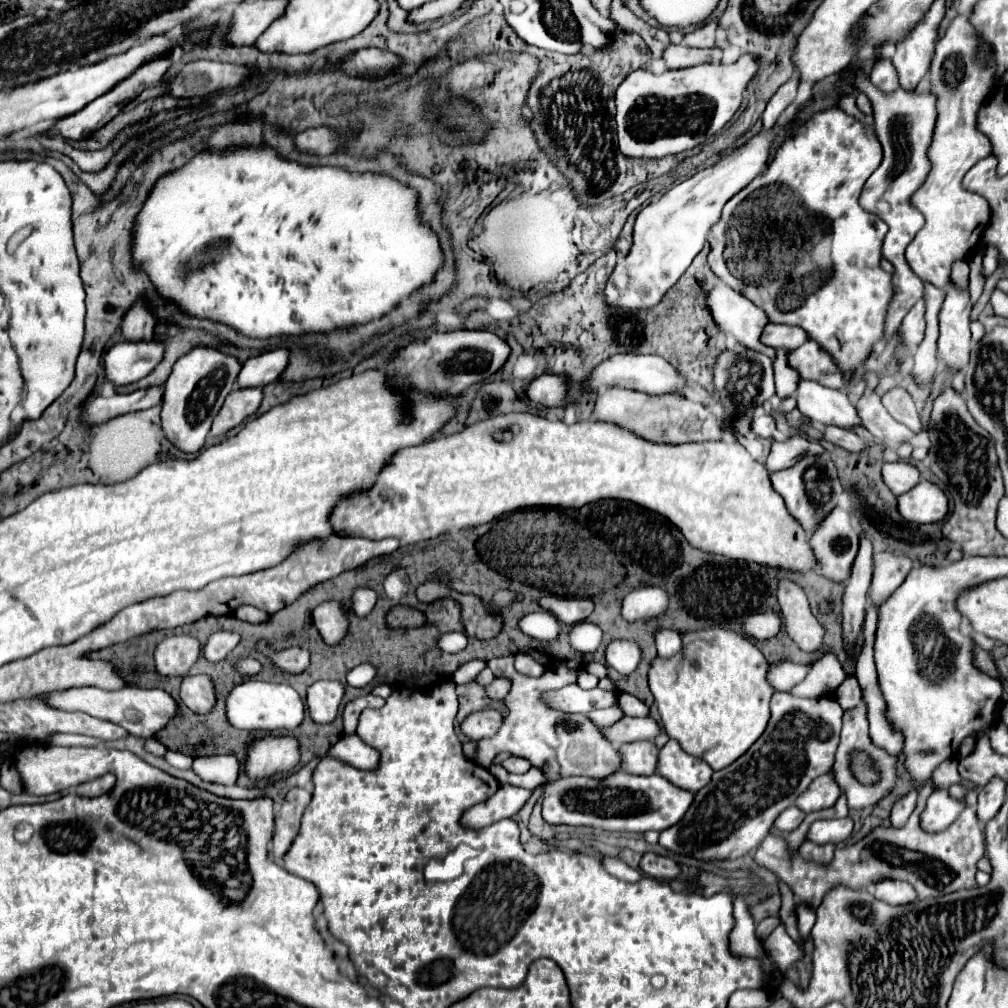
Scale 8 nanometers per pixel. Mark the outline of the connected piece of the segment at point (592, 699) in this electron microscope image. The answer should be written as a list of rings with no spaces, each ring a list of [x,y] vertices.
[[[570,684],[570,686],[564,686],[562,690],[548,692],[544,696],[544,700],[548,700],[548,704],[552,704],[552,708],[562,710],[562,712],[588,714],[590,710],[612,706],[616,700],[616,694],[600,690],[600,688],[582,690],[578,684]]]

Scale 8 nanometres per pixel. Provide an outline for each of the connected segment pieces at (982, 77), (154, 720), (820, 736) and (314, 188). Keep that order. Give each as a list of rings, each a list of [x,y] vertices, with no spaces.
[[[970,10],[954,18],[946,30],[946,36],[942,36],[936,44],[936,54],[930,66],[930,92],[938,96],[938,122],[928,150],[932,172],[928,174],[926,184],[918,188],[916,196],[912,196],[916,208],[920,208],[924,214],[926,224],[908,244],[906,262],[924,284],[932,284],[936,288],[946,288],[952,262],[970,256],[968,252],[978,244],[984,228],[990,222],[986,198],[962,188],[964,174],[992,152],[988,148],[988,140],[976,132],[976,112],[988,96],[994,82],[992,76],[996,72],[990,44],[982,40],[968,20]]]
[[[80,686],[80,688],[68,688],[62,692],[52,692],[46,698],[46,704],[56,710],[66,712],[86,712],[90,716],[96,716],[100,720],[114,722],[122,726],[128,734],[138,738],[150,738],[158,730],[162,730],[174,716],[176,716],[176,700],[164,692],[164,690],[148,690],[148,688],[134,688],[126,686],[120,690],[102,690],[94,686]]]
[[[776,692],[772,696],[770,708],[772,708],[772,718],[768,722],[768,728],[752,744],[752,748],[744,756],[740,756],[734,764],[714,772],[710,784],[694,794],[694,802],[690,804],[684,818],[662,832],[660,844],[664,848],[702,860],[710,860],[710,858],[726,860],[726,858],[744,856],[760,846],[760,842],[768,836],[778,814],[784,808],[792,806],[792,802],[810,786],[814,778],[830,772],[834,752],[840,742],[840,728],[842,728],[842,714],[844,714],[840,704],[828,696],[798,698],[792,696],[790,692]]]
[[[268,146],[264,148],[230,148],[220,152],[200,152],[180,170],[164,176],[152,188],[140,216],[136,218],[134,228],[134,262],[148,272],[150,280],[156,284],[158,292],[174,300],[182,310],[198,318],[214,318],[214,322],[222,322],[234,326],[246,336],[268,338],[278,334],[306,334],[306,332],[330,332],[334,328],[348,328],[354,324],[366,324],[374,318],[380,318],[388,310],[392,310],[400,300],[404,300],[412,290],[420,288],[426,282],[432,282],[434,270],[438,270],[440,246],[438,240],[428,234],[432,232],[426,224],[420,224],[416,210],[416,194],[386,176],[378,174],[352,174],[344,168],[310,168],[300,166],[298,162],[288,162],[276,156],[276,152]]]

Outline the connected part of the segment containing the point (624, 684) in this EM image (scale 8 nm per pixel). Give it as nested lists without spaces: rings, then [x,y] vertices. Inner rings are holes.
[[[642,660],[642,664],[638,666],[638,670],[632,672],[632,676],[620,676],[618,672],[612,672],[610,678],[616,682],[616,686],[618,686],[620,692],[634,694],[646,706],[650,706],[654,702],[654,698],[652,698],[652,692],[648,688],[648,668],[650,668],[650,660]]]

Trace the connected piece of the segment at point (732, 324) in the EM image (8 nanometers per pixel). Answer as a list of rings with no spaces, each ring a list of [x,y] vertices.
[[[716,284],[708,296],[706,296],[706,306],[716,322],[716,326],[726,334],[726,340],[735,341],[736,343],[750,348],[750,350],[756,350],[756,352],[762,352],[766,354],[768,358],[776,358],[776,350],[774,348],[764,348],[764,344],[760,344],[760,332],[764,330],[764,324],[768,324],[768,316],[764,310],[756,308],[756,304],[752,304],[746,296],[738,294],[736,290],[728,288],[726,284]]]

